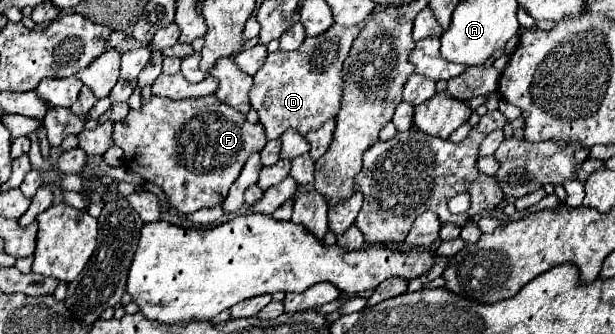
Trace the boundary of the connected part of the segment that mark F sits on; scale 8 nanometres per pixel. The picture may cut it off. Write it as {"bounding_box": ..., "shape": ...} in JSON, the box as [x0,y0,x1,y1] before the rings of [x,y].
{"bounding_box":[114,95,266,213],"shape":[[[152,95],[150,101],[142,103],[140,111],[130,111],[124,121],[114,123],[114,143],[124,151],[124,167],[128,171],[134,171],[150,183],[162,187],[170,199],[170,205],[178,211],[194,213],[204,207],[222,205],[230,185],[240,175],[250,153],[266,145],[266,135],[260,123],[248,123],[246,115],[218,101],[214,95],[182,101],[160,99]]]}

